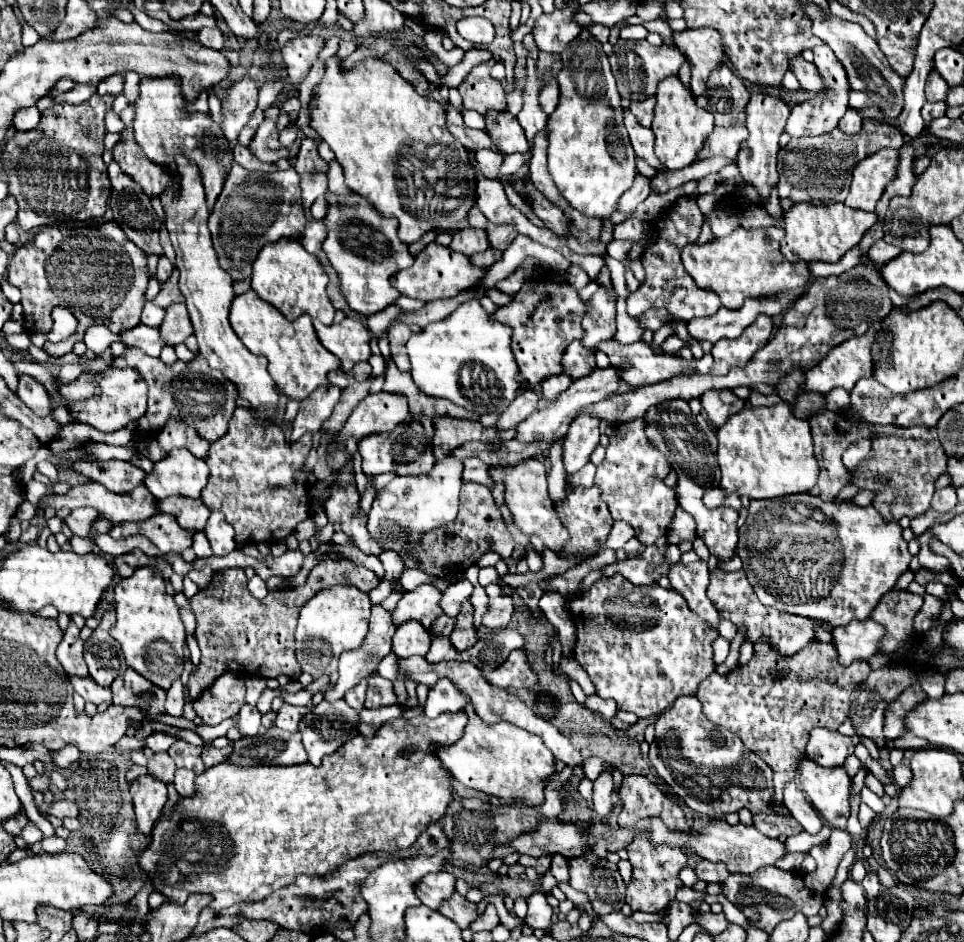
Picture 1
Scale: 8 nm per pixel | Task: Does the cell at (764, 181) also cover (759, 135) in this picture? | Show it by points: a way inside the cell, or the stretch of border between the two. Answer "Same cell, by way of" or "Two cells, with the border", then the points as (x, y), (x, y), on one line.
Same cell, by way of (758, 158)

